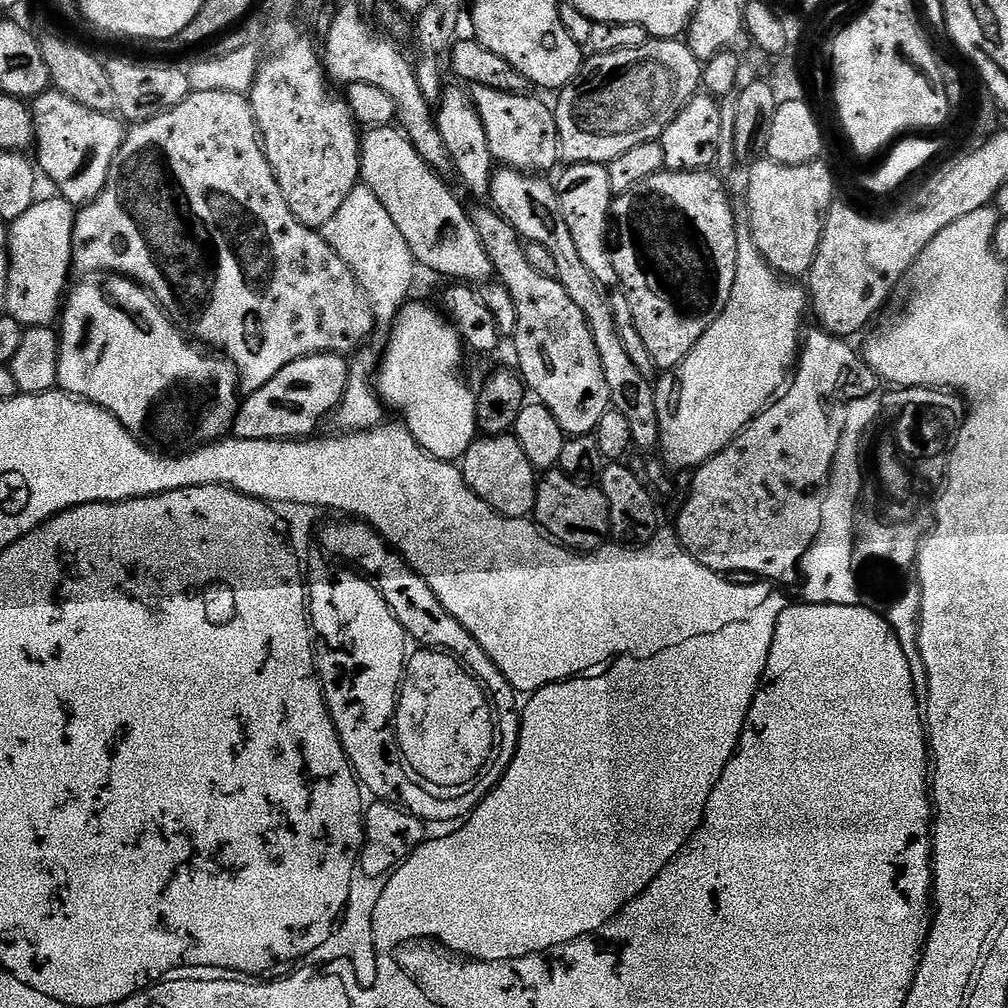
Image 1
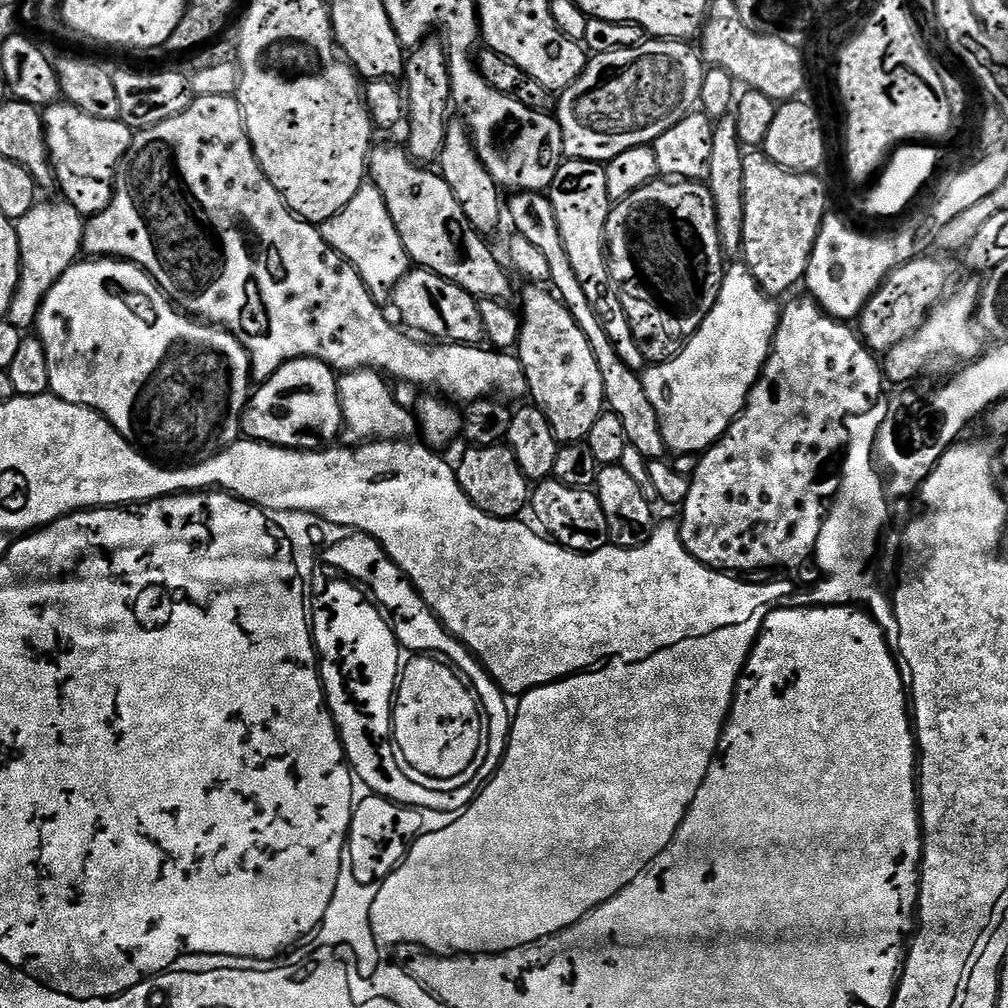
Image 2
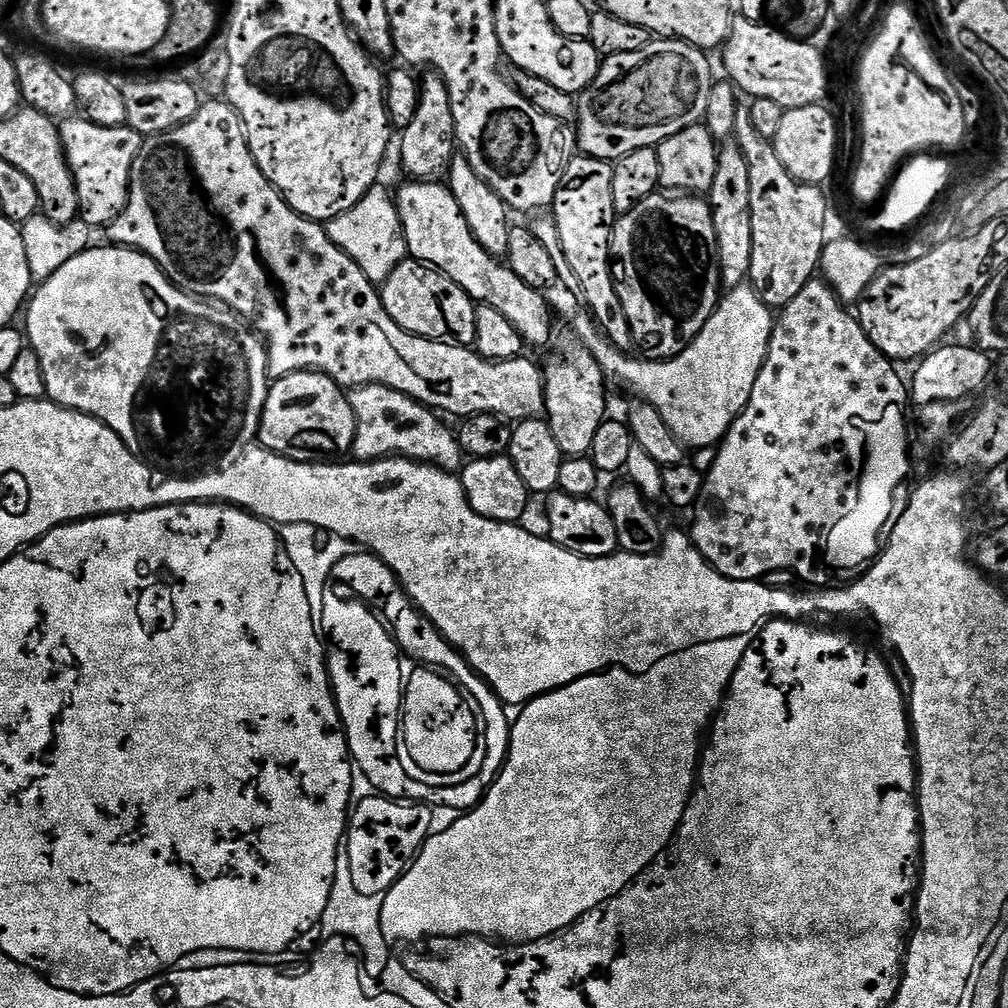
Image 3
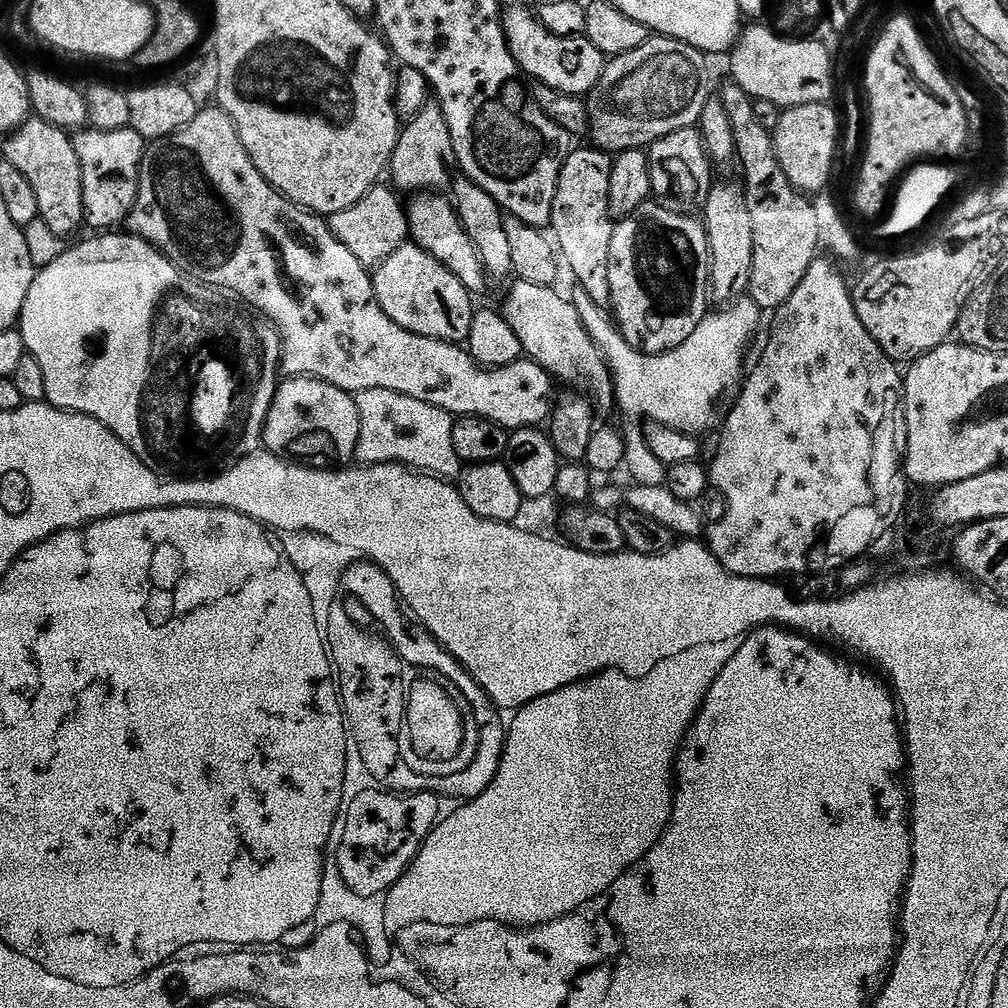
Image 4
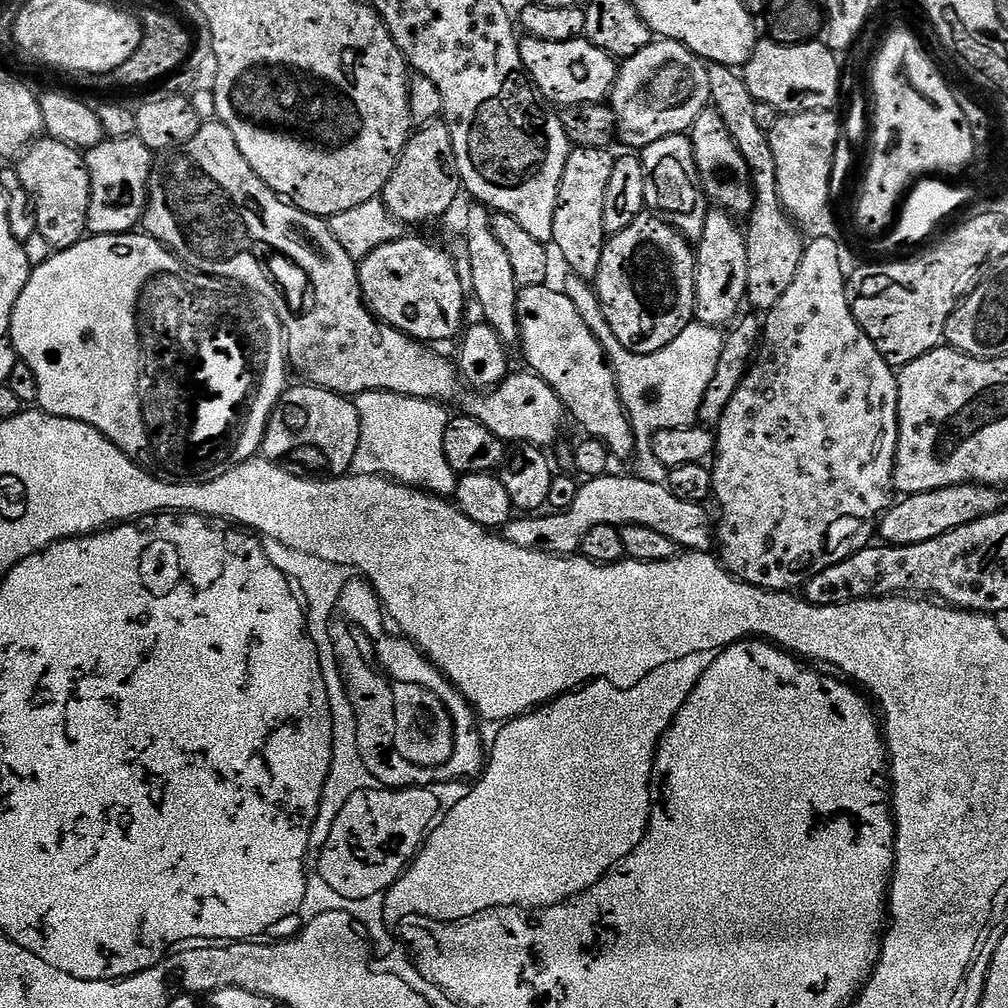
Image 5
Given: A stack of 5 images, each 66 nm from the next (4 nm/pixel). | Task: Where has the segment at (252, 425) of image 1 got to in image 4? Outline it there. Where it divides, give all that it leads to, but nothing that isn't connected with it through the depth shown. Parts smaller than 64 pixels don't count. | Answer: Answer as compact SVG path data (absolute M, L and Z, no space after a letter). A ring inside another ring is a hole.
M306 376L288 378L277 387L268 407L268 416L264 420L262 429L263 446L269 453L278 459L304 465L313 470L328 470L339 460L353 459L356 451L356 433L358 421L356 419L356 402L349 393L341 388L330 386L324 380L314 380Z

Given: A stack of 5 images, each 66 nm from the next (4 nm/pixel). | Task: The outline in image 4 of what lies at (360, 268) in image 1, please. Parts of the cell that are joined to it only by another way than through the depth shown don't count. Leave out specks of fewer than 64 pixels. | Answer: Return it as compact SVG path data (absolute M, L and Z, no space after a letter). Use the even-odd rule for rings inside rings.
M391 187L371 188L361 200L354 202L354 206L327 217L327 226L334 238L338 238L338 242L342 242L342 246L346 246L346 250L350 250L350 254L354 254L360 264L375 266L409 239L406 208L403 203L400 205L398 199Z

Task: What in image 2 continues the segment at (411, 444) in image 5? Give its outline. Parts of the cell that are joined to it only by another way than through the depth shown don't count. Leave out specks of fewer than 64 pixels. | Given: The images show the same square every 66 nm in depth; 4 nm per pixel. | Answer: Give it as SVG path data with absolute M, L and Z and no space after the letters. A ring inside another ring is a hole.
M360 368L356 372L346 372L339 377L340 409L344 415L343 431L348 432L349 441L375 442L378 440L407 440L418 432L418 420L396 401L394 393L388 389L389 381L379 371Z

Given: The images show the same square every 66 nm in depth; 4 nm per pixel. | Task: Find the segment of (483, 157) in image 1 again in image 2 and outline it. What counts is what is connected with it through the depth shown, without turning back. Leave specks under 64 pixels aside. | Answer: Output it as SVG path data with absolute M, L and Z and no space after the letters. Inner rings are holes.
M453 119L448 125L446 142L442 146L442 154L438 161L438 171L450 186L450 190L454 190L454 198L458 198L466 218L476 227L477 232L489 234L488 232L499 226L500 212L502 216L502 189L494 182L494 178L480 160L472 134L463 119Z

